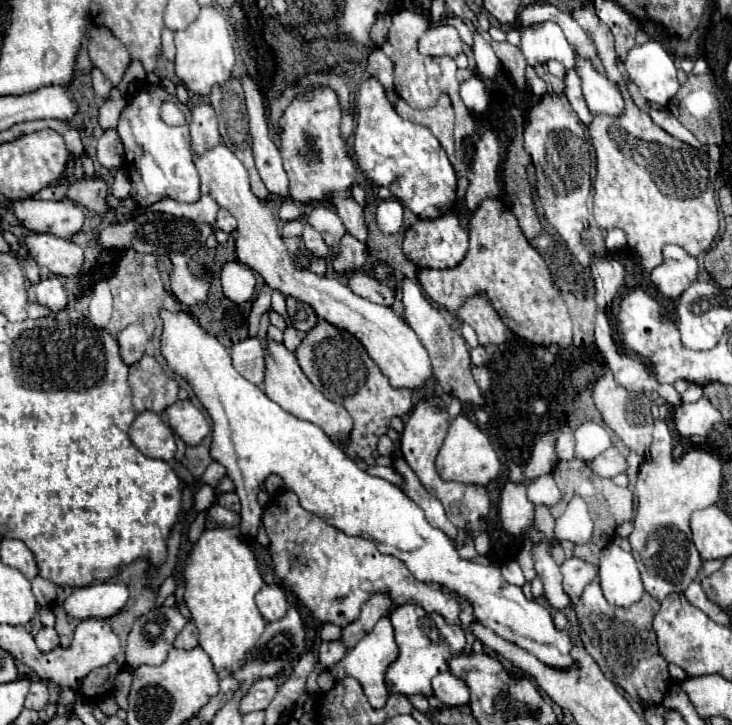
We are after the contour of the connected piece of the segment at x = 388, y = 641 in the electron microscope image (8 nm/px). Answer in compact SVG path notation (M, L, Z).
M385 615L377 621L375 629L369 635L365 635L351 651L347 651L347 655L337 665L333 665L333 669L329 669L329 673L333 677L357 677L365 689L365 695L367 695L371 707L381 709L389 697L389 691L385 685L385 671L397 659L397 655L399 655L399 649L397 649L395 637L393 637L393 625L391 625L389 617Z

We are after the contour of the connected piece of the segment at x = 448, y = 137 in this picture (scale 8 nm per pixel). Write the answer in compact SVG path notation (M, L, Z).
M441 97L439 103L427 111L411 109L407 103L397 103L397 113L409 119L411 123L429 127L433 135L441 141L441 147L447 151L449 157L453 157L453 107L449 97Z

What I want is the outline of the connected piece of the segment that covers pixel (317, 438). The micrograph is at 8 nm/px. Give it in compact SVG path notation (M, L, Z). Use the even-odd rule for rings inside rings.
M161 309L159 311L161 321L163 321L163 333L161 333L161 355L165 357L169 369L183 377L195 391L197 399L205 407L205 411L211 415L213 421L213 431L211 431L211 457L221 463L227 471L227 477L235 483L235 491L241 499L241 533L255 537L261 511L257 503L257 493L259 485L269 477L269 475L279 475L283 479L285 489L297 493L301 507L317 513L325 523L341 529L347 535L359 535L377 545L377 549L385 555L393 555L401 559L407 569L413 573L415 579L425 581L425 583L439 583L449 591L455 591L459 597L469 599L473 609L475 609L475 619L481 621L485 627L493 629L497 635L505 637L507 641L513 641L521 645L525 651L533 653L541 661L545 661L551 667L565 669L573 665L573 659L569 655L573 643L569 635L565 635L561 629L553 625L553 617L549 613L549 607L541 603L543 599L531 599L527 601L521 587L515 587L507 583L501 575L501 571L495 565L479 565L473 561L465 561L459 557L457 549L453 547L453 541L441 533L441 529L431 527L425 521L423 509L413 503L397 485L371 477L367 471L361 471L343 451L337 443L331 441L331 437L317 425L309 421L301 421L295 415L287 413L281 409L275 401L271 401L257 385L249 383L243 375L239 375L231 363L229 349L223 347L215 335L205 331L201 323L187 311L171 311L171 309Z

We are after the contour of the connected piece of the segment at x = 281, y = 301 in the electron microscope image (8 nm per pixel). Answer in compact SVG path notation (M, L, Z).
M273 289L273 291L271 291L271 297L273 297L273 305L271 305L271 309L273 309L273 311L277 311L279 315L283 315L283 317L287 319L287 325L291 327L291 321L289 321L287 311L285 311L285 295L283 295L281 291Z

